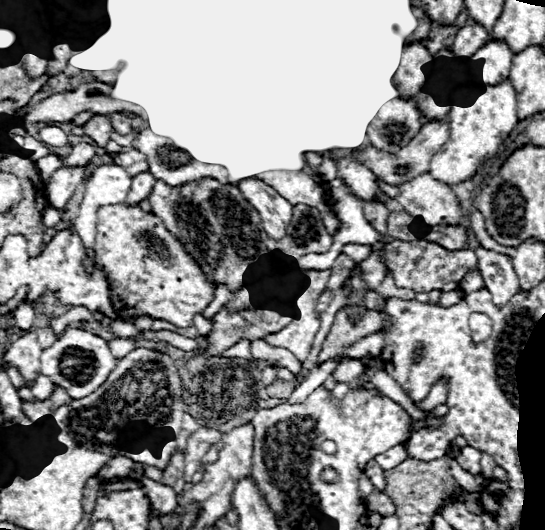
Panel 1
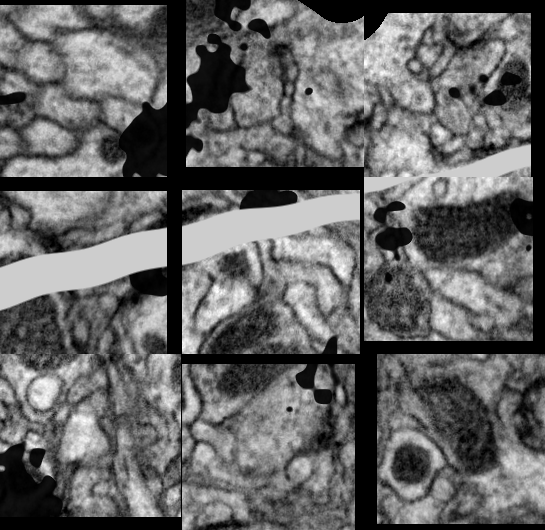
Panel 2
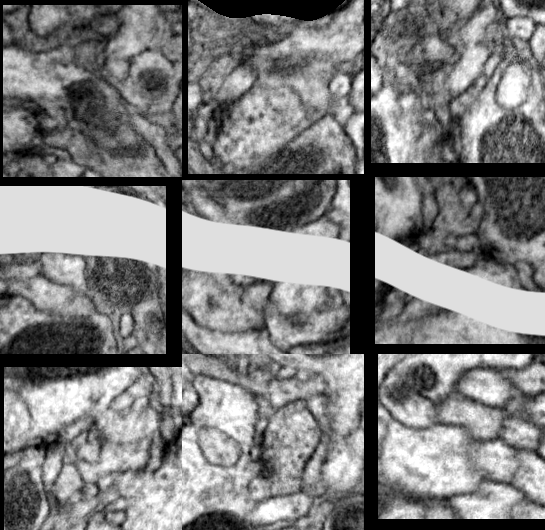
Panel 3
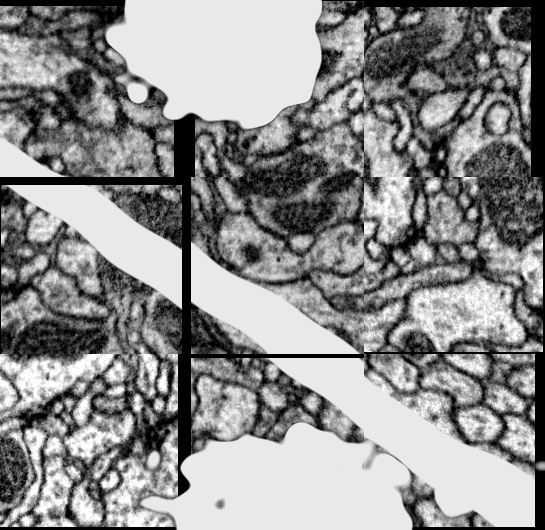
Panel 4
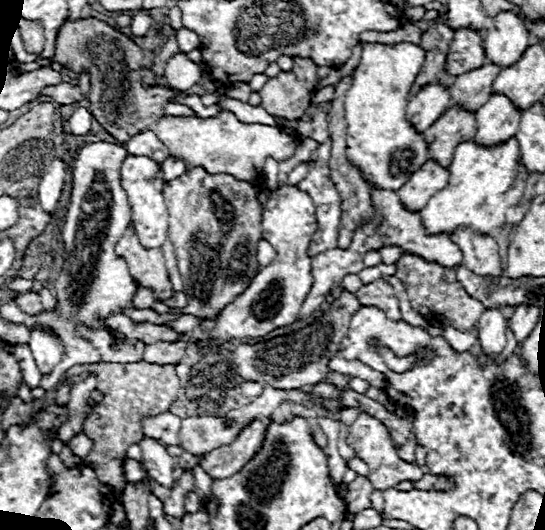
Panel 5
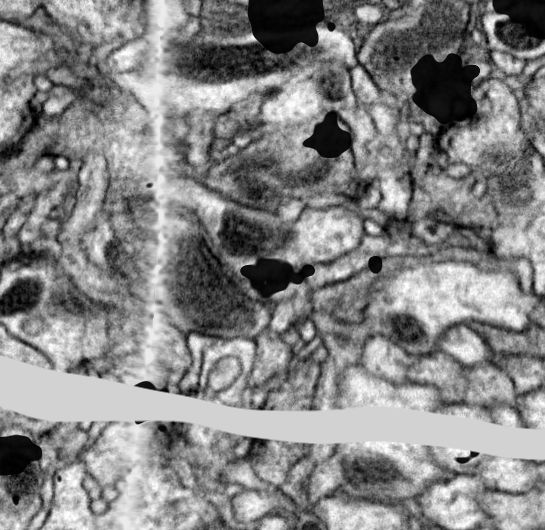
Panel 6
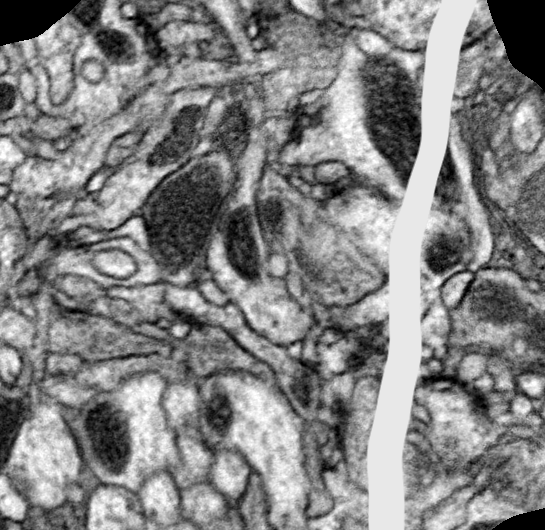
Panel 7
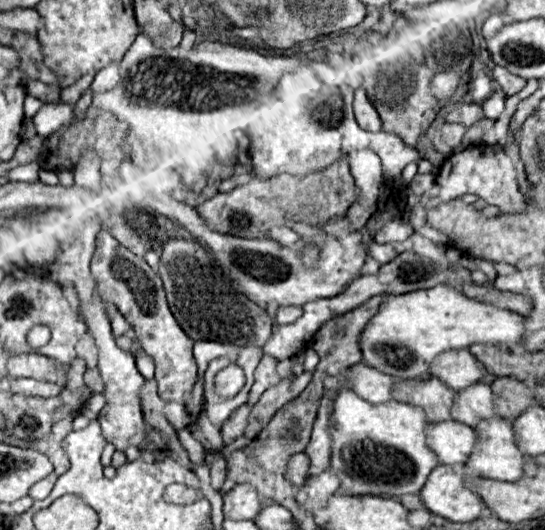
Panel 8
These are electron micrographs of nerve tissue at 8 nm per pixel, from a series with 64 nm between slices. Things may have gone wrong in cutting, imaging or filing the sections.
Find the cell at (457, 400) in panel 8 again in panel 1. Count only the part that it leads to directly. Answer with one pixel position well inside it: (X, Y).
(473, 36)

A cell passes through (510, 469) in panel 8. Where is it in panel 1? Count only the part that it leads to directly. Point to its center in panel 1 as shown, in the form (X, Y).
(523, 22)

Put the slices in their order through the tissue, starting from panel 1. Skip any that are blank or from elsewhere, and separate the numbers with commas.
1, 2, 3, 4, 5, 6, 7, 8

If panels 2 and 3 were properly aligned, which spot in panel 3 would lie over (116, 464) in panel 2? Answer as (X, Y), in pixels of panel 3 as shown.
(438, 16)

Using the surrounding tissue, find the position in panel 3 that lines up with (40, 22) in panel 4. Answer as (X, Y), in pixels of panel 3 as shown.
(40, 37)

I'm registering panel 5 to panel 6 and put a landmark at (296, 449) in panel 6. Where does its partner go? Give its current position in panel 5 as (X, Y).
(450, 285)

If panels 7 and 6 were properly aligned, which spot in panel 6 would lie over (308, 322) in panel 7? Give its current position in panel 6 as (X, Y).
(352, 205)

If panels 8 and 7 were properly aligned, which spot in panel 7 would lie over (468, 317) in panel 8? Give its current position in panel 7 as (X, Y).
(283, 459)

